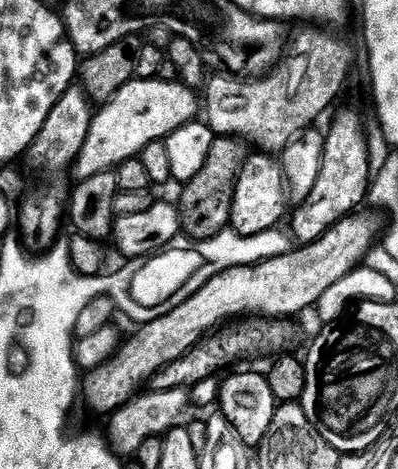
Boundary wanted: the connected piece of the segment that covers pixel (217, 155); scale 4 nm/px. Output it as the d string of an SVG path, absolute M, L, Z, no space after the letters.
M234 136L216 137L205 168L201 168L201 172L197 172L197 176L193 176L193 180L182 187L181 212L185 230L186 233L191 233L195 240L214 239L216 234L224 233L232 225L239 177L249 157L247 148L249 146L246 141Z

